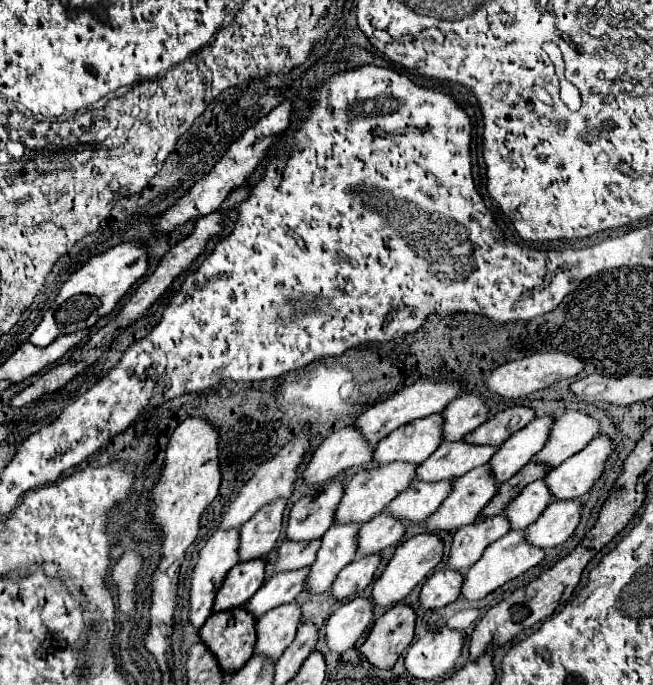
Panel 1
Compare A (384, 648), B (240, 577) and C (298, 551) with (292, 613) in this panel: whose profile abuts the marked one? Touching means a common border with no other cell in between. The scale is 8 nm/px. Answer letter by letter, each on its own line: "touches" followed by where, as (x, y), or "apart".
A: apart
B: apart
C: apart

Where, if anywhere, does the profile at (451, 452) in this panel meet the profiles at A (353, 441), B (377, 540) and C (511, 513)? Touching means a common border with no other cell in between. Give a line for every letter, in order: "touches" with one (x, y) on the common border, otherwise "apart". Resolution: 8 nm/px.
A: apart
B: apart
C: apart

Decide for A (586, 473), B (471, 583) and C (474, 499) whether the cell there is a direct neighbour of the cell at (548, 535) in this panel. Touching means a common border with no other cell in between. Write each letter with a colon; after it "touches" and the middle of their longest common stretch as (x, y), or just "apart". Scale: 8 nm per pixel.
A: touches (566, 500)
B: touches (531, 544)
C: apart

